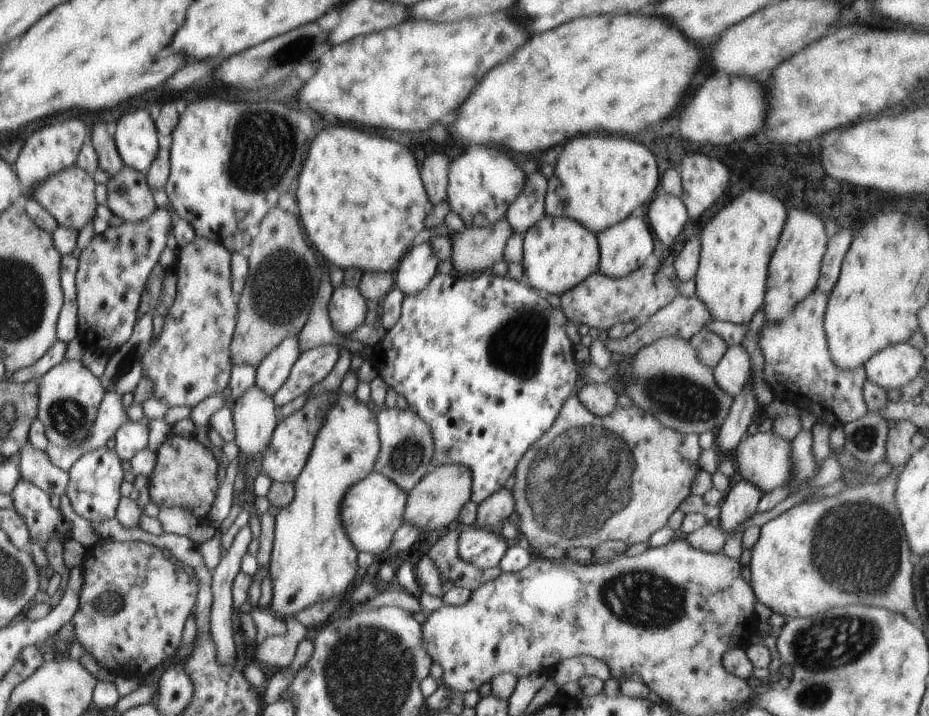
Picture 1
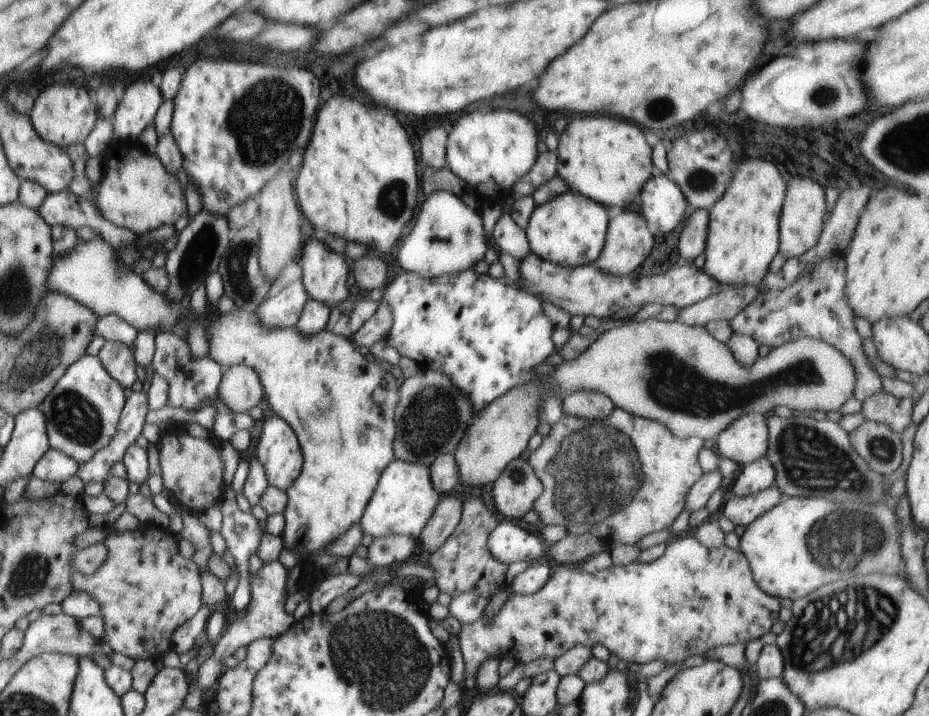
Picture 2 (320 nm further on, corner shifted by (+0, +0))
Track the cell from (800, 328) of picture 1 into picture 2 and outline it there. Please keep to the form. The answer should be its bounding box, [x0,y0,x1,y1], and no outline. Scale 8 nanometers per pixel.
[729,254,883,402]

